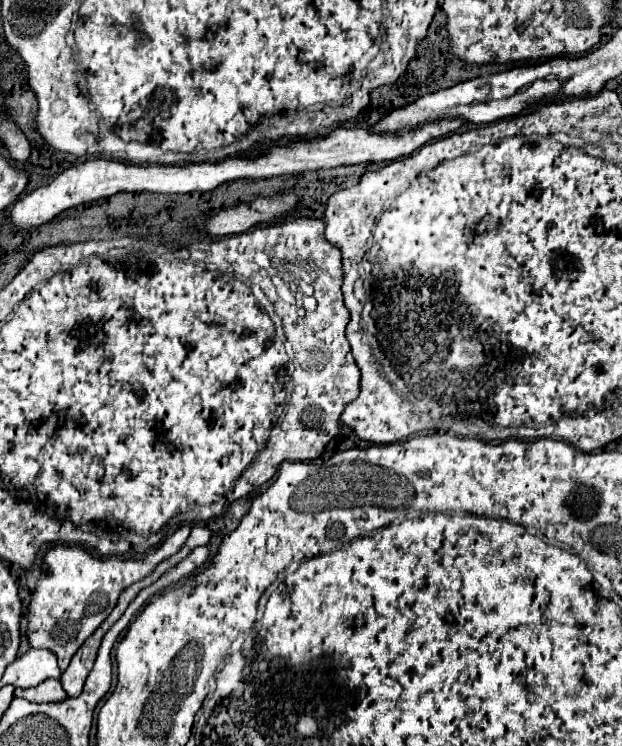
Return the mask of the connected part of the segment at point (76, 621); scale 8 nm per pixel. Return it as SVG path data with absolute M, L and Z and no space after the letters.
M180 526L172 536L164 540L160 548L140 558L100 558L78 546L58 544L50 548L42 558L42 574L36 582L36 592L28 606L26 638L30 648L48 648L56 654L58 666L64 672L76 654L76 650L88 640L88 636L106 620L114 610L116 600L124 588L148 576L158 562L166 560L182 548L190 534L190 526Z

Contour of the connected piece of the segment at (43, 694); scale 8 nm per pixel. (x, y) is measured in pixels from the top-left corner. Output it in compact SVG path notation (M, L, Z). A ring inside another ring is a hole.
M54 678L52 680L44 680L42 684L38 684L34 688L26 688L26 690L24 688L16 688L14 696L16 698L26 698L30 702L60 702L60 700L68 698L66 692L62 690L60 682L54 680Z

